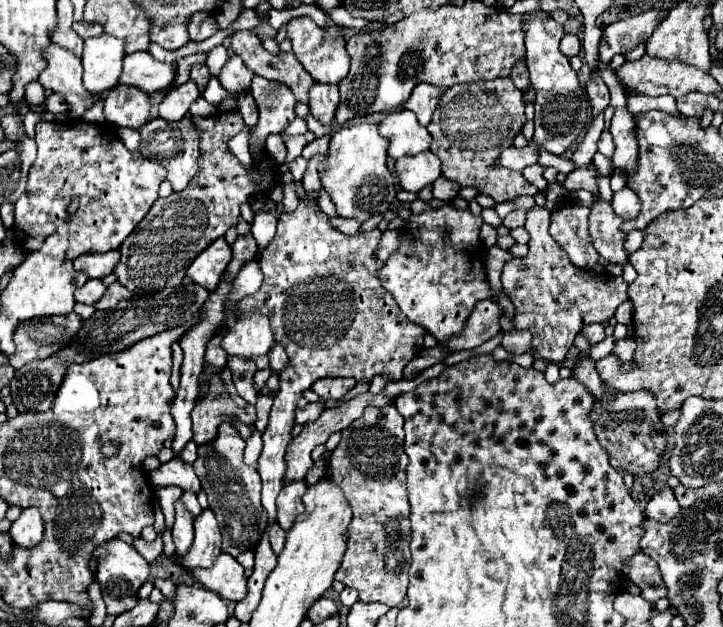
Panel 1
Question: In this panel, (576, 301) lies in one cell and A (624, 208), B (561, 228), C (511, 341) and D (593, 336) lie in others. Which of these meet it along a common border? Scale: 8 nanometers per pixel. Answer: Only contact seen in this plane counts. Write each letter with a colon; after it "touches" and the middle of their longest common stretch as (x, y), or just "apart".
A: apart
B: touches (561, 247)
C: touches (532, 338)
D: touches (590, 323)

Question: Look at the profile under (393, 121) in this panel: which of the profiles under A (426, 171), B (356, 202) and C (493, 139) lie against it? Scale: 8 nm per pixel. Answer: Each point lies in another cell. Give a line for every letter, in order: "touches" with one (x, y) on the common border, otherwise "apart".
A: touches (413, 155)
B: touches (385, 138)
C: touches (431, 136)

